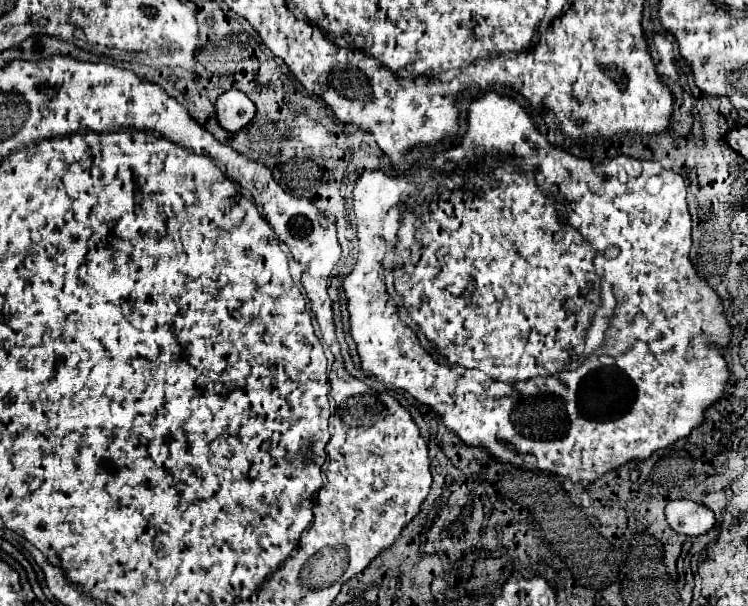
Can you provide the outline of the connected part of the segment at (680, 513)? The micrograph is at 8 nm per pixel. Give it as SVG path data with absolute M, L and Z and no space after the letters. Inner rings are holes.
M674 500L666 506L666 520L670 528L684 536L700 536L714 528L714 512L692 500Z

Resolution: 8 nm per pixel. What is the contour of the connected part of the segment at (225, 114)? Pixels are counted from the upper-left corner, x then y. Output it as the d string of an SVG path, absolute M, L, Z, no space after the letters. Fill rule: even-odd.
M228 90L216 100L216 116L222 122L222 128L228 132L238 132L256 114L254 102L240 90Z

